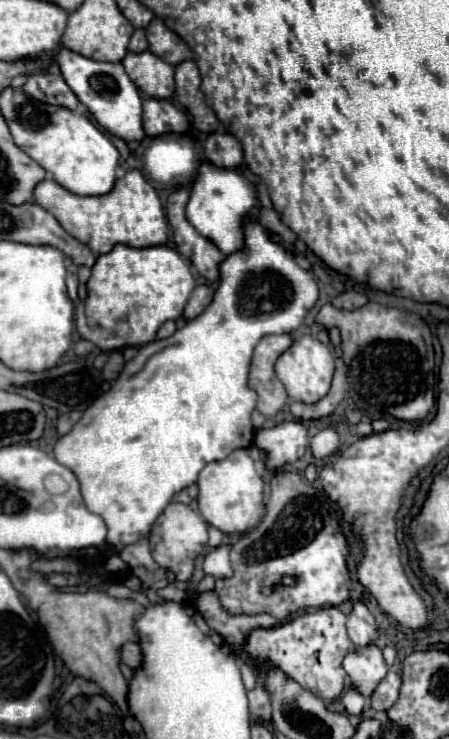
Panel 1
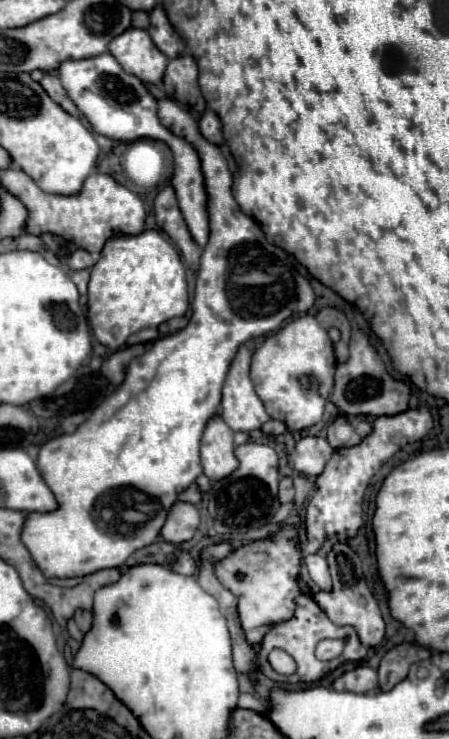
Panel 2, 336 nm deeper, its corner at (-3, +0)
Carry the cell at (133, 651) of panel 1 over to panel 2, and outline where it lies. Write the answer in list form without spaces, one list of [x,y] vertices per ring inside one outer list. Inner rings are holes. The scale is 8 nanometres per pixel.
[[[75,610],[73,618],[75,618],[75,624],[79,626],[81,632],[87,632],[91,628],[91,612],[87,612],[87,610]]]

